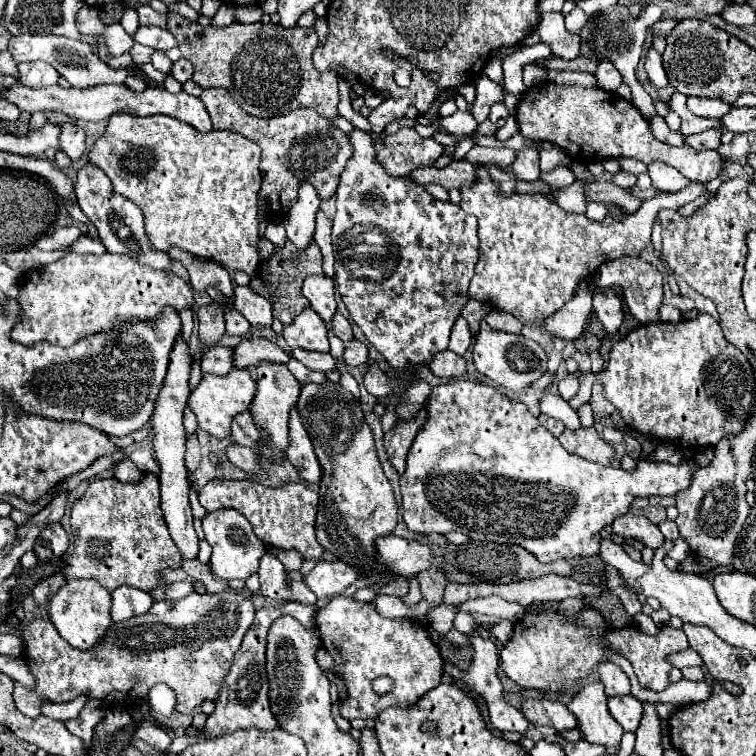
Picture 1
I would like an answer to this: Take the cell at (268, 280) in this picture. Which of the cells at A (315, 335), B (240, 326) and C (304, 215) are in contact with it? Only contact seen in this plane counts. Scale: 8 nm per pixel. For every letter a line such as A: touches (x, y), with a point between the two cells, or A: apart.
A: touches (296, 316)
B: apart
C: touches (296, 245)

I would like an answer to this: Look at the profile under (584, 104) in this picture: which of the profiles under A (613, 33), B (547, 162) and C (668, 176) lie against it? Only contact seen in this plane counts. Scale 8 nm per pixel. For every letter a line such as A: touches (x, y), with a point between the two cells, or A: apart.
A: touches (638, 110)
B: touches (565, 152)
C: touches (673, 168)

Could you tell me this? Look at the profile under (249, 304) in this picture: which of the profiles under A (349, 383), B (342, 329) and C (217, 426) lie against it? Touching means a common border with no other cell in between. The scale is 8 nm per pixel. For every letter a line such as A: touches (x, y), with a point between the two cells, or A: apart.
A: apart
B: apart
C: apart

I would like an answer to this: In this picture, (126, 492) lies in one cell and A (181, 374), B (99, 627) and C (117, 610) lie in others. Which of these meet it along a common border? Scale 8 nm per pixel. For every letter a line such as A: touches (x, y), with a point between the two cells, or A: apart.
A: touches (165, 521)
B: touches (93, 580)
C: touches (130, 586)

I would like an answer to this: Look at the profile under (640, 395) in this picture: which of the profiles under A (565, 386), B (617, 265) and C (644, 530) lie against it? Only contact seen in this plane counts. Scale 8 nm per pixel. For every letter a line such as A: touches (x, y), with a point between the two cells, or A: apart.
A: touches (578, 390)
B: touches (650, 322)
C: apart

